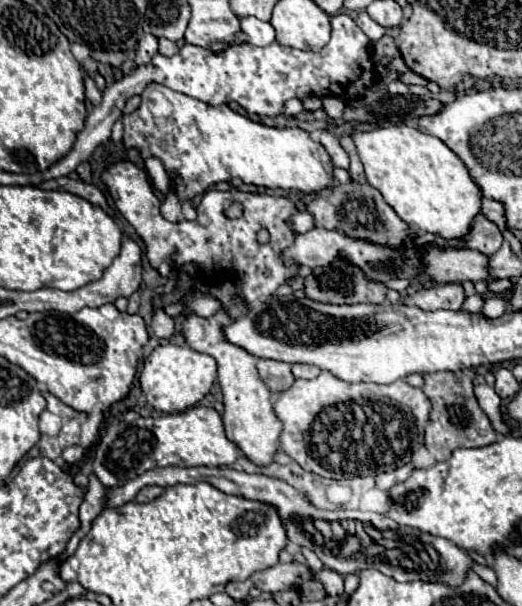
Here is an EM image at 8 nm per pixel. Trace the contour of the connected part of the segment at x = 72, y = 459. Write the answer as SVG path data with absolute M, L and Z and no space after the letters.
M67 446L65 450L63 450L63 458L69 462L69 464L75 464L75 462L79 462L81 458L83 458L83 446Z

